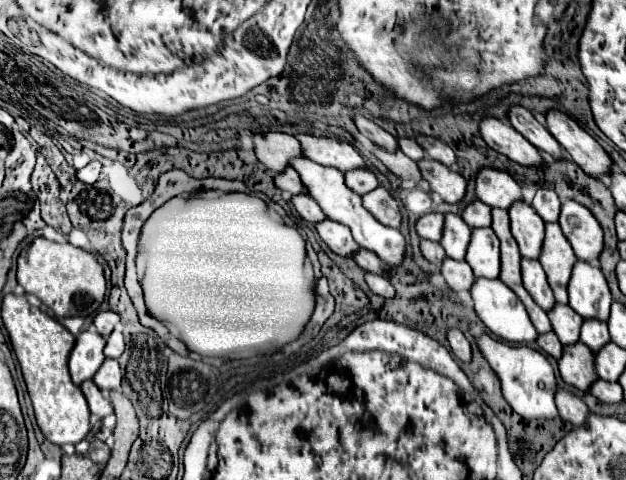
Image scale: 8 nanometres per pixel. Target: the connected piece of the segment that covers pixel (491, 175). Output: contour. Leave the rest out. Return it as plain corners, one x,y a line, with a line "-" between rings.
485,167
477,169
475,175
475,195
483,203
491,207
509,209
509,205
521,197
521,187
513,181
513,177
505,171

